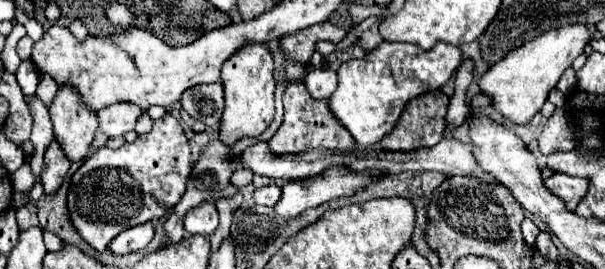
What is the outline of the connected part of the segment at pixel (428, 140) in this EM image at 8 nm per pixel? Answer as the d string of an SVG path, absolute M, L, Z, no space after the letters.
M430 91L424 97L408 101L400 121L392 133L382 137L380 147L384 151L412 151L436 145L446 129L446 107L448 97L444 97L442 91Z

